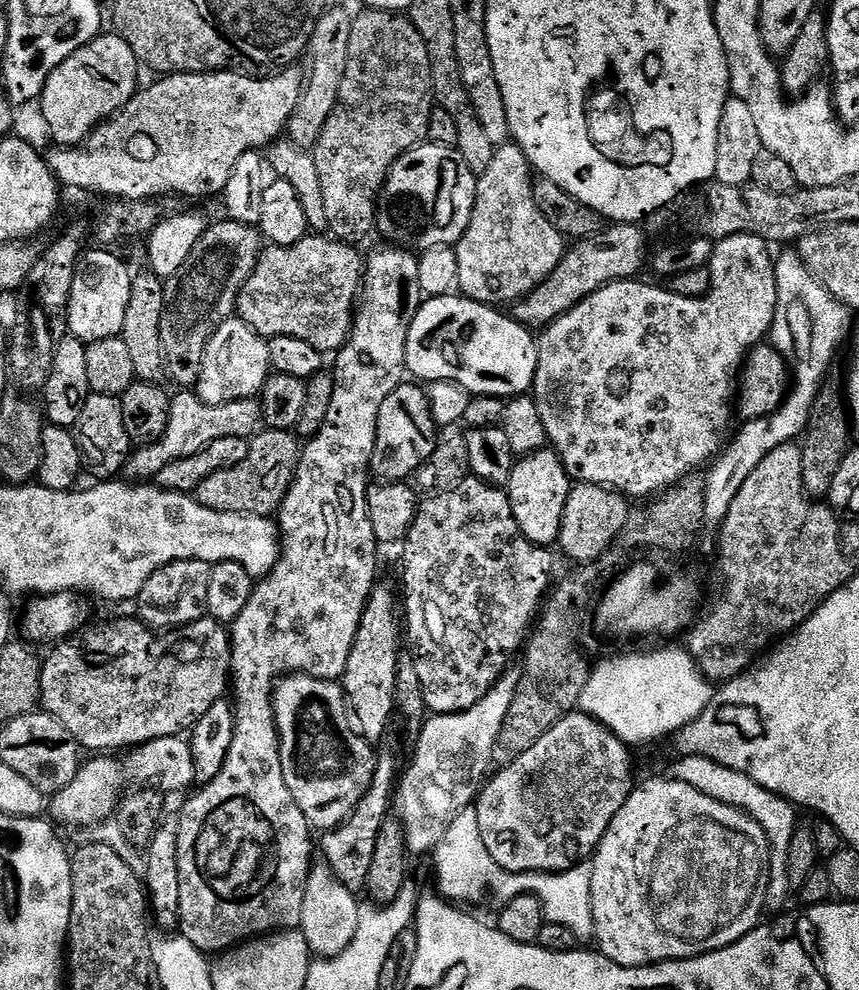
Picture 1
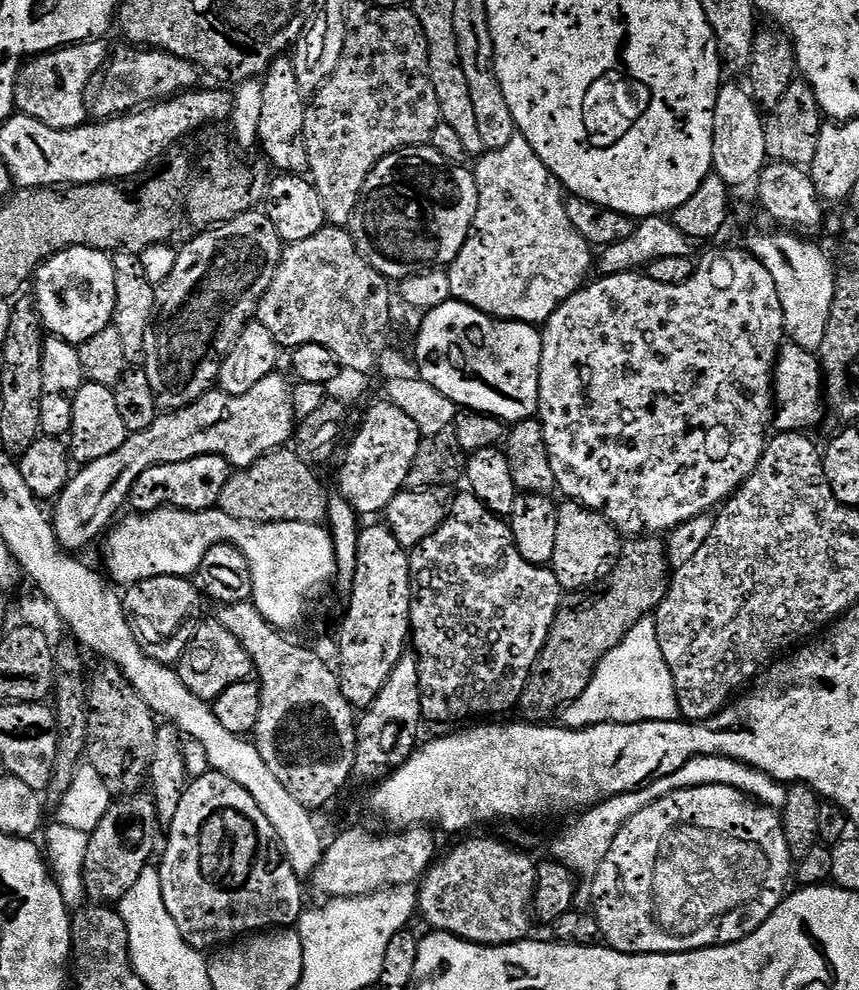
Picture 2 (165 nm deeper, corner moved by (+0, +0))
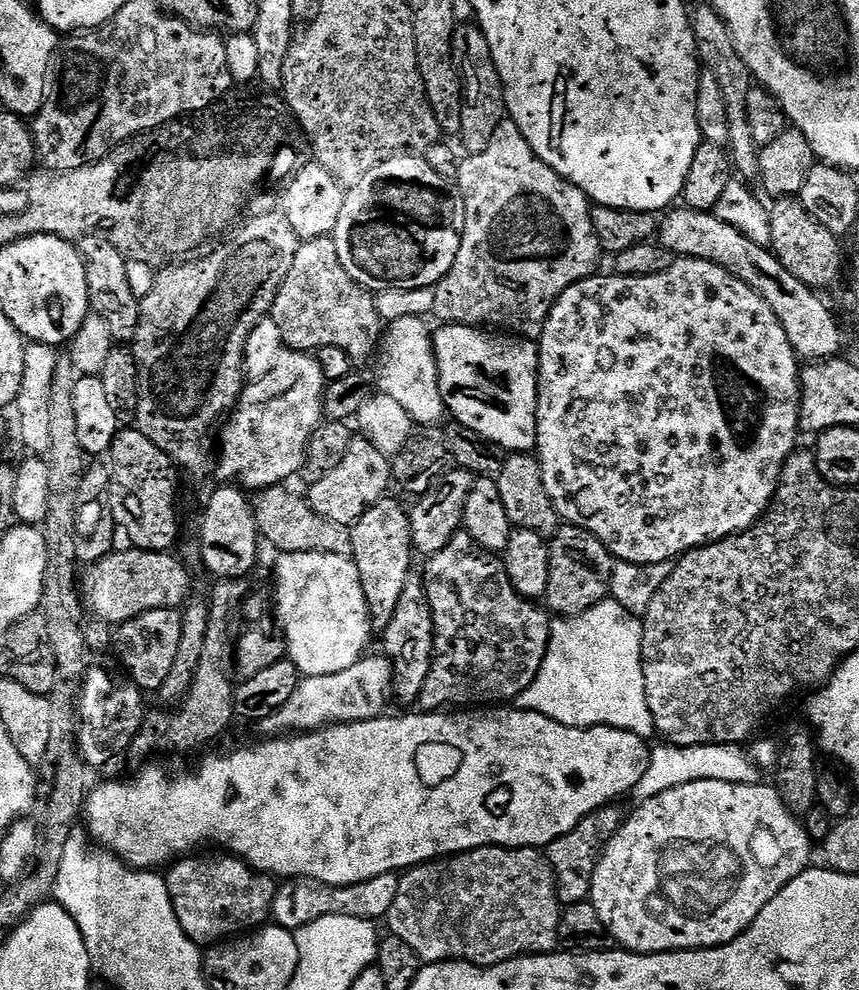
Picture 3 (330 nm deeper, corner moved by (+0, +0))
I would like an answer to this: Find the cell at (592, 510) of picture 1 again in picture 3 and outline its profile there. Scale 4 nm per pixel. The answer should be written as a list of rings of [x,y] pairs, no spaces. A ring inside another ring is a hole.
[[[561,526],[555,536],[551,537],[548,553],[550,582],[546,604],[553,613],[556,611],[557,617],[582,614],[609,595],[612,587],[614,557],[608,553],[602,542],[598,542],[598,538],[594,538],[594,534],[581,528]]]

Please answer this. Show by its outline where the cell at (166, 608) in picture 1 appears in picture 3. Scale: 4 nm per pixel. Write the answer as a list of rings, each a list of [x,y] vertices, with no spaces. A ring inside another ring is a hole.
[[[159,608],[146,610],[146,614],[138,614],[138,618],[119,625],[120,656],[124,659],[129,674],[132,675],[129,676],[131,683],[145,693],[159,693],[162,682],[166,682],[166,677],[174,667],[174,658],[177,657],[178,646],[182,643],[183,621],[183,615],[177,609]]]

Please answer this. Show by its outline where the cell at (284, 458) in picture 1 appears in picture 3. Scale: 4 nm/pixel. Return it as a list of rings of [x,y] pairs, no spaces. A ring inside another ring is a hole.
[[[288,486],[265,488],[255,497],[256,529],[261,537],[277,548],[277,553],[285,552],[325,552],[339,556],[352,555],[352,530],[349,525],[335,524],[330,518],[322,518],[308,504],[303,495],[291,492]]]

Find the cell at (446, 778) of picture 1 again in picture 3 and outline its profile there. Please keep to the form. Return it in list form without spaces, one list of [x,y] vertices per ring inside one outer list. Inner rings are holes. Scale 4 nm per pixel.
[[[394,872],[382,874],[370,882],[341,888],[328,888],[325,884],[319,884],[313,880],[289,879],[277,887],[272,903],[271,919],[275,927],[289,930],[301,928],[310,922],[318,922],[318,918],[326,918],[334,914],[346,914],[350,918],[380,922],[387,917],[390,906],[394,906],[399,885],[400,876]]]

